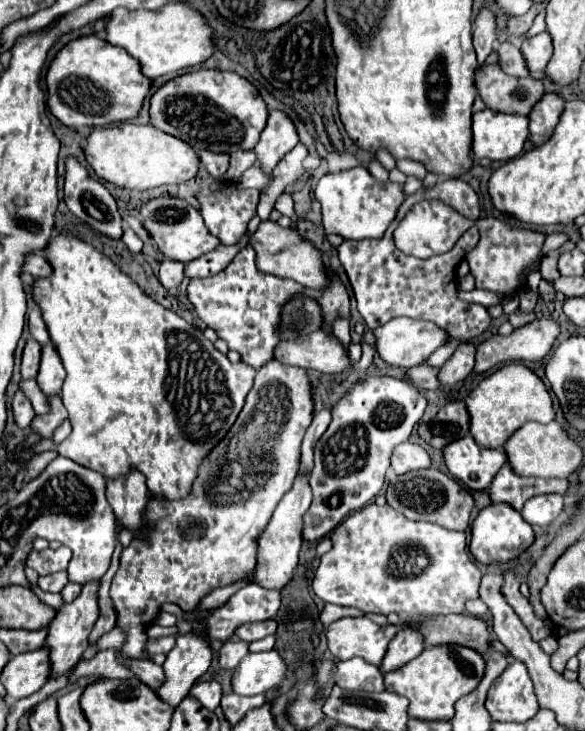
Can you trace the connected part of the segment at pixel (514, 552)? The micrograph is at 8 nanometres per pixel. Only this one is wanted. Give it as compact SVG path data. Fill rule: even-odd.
M492 503L480 511L472 525L472 539L470 539L470 551L476 557L476 561L484 565L492 563L506 563L510 559L516 559L520 553L524 553L534 543L534 531L530 523L524 523L524 517L518 511L512 511L506 503Z

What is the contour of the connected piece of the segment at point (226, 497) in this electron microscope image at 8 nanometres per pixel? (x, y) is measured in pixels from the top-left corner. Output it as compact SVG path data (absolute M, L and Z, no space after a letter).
M272 359L256 373L254 387L250 389L234 427L230 427L228 435L224 435L224 439L220 439L220 443L206 455L204 463L200 463L196 483L192 483L192 495L172 503L168 503L168 499L148 499L144 519L148 519L152 531L148 533L148 539L132 539L132 543L122 551L120 569L110 587L110 597L118 613L116 625L128 633L122 649L124 655L148 657L144 655L144 647L138 647L138 637L144 637L146 625L156 619L158 605L176 603L180 609L192 611L212 589L232 585L256 567L256 539L264 531L284 493L288 493L288 487L292 487L300 465L300 443L310 421L312 395L306 371Z

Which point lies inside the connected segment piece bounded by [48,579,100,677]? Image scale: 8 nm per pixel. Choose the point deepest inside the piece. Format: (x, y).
(68, 635)

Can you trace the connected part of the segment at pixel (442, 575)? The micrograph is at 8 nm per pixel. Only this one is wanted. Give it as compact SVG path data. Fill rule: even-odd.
M370 503L352 515L348 515L332 533L332 551L322 555L320 567L314 573L312 589L314 593L328 601L338 605L350 605L356 609L362 609L364 613L398 613L402 623L412 623L418 619L418 615L434 615L434 613L462 613L464 603L468 599L478 599L478 587L480 587L480 569L472 561L468 549L466 549L466 533L462 531L450 531L442 525L428 523L428 521L410 521L398 511L394 511L390 505L378 507L376 503ZM404 551L422 551L422 557L426 559L426 565L412 567L412 557L402 555L402 567L398 567L396 555Z

